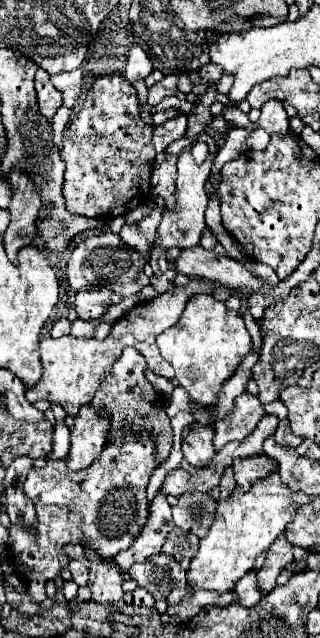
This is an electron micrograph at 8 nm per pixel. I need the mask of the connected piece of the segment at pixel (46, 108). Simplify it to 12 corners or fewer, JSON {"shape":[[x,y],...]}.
{"shape":[[44,69],[36,71],[38,107],[46,119],[62,107],[62,95]]}

